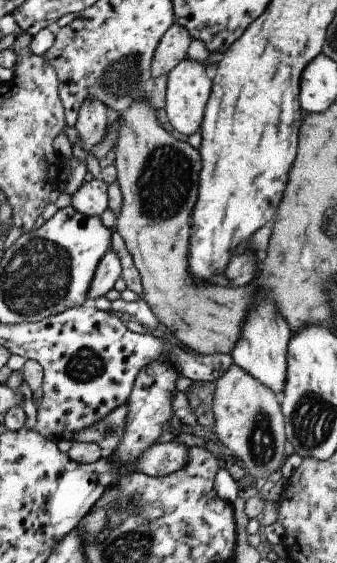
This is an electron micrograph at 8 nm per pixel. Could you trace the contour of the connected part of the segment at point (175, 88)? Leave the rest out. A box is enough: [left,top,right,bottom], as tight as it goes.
[165,57,211,136]

